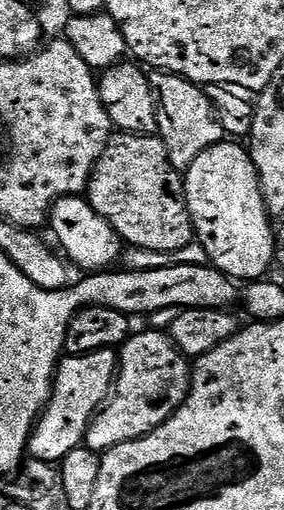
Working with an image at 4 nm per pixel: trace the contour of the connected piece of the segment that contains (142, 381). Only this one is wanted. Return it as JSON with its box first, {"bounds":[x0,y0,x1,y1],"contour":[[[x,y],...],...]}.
{"bounds":[84,329,192,456],"contour":[[[163,329],[144,330],[133,333],[118,350],[118,369],[112,393],[107,402],[96,412],[96,417],[88,426],[84,445],[98,455],[103,456],[107,450],[130,440],[138,440],[154,432],[180,407],[192,386],[192,366],[190,359],[174,344],[174,340]]]}

